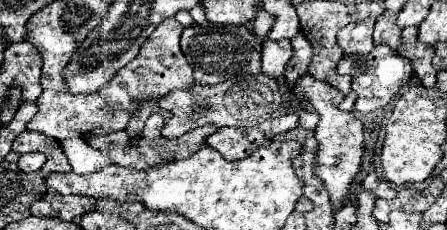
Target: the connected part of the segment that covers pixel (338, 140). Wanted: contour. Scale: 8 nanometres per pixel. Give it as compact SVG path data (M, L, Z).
M302 75L292 89L296 95L302 95L320 115L320 123L316 127L316 139L320 143L318 147L318 155L316 155L316 175L324 181L328 193L330 193L330 201L332 201L332 211L338 211L342 207L342 203L346 201L348 189L360 169L360 159L362 159L362 143L364 143L364 135L362 135L362 123L352 115L342 111L338 105L342 103L344 95L334 89L328 83L320 83L318 79L312 79L310 75Z

